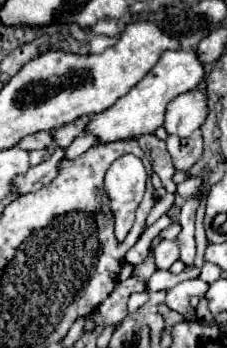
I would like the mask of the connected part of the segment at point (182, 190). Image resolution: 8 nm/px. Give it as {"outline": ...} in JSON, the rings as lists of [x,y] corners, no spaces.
{"outline":[[[189,176],[185,182],[181,182],[177,186],[177,194],[183,198],[193,198],[197,194],[201,194],[201,186],[203,186],[201,176]]]}

